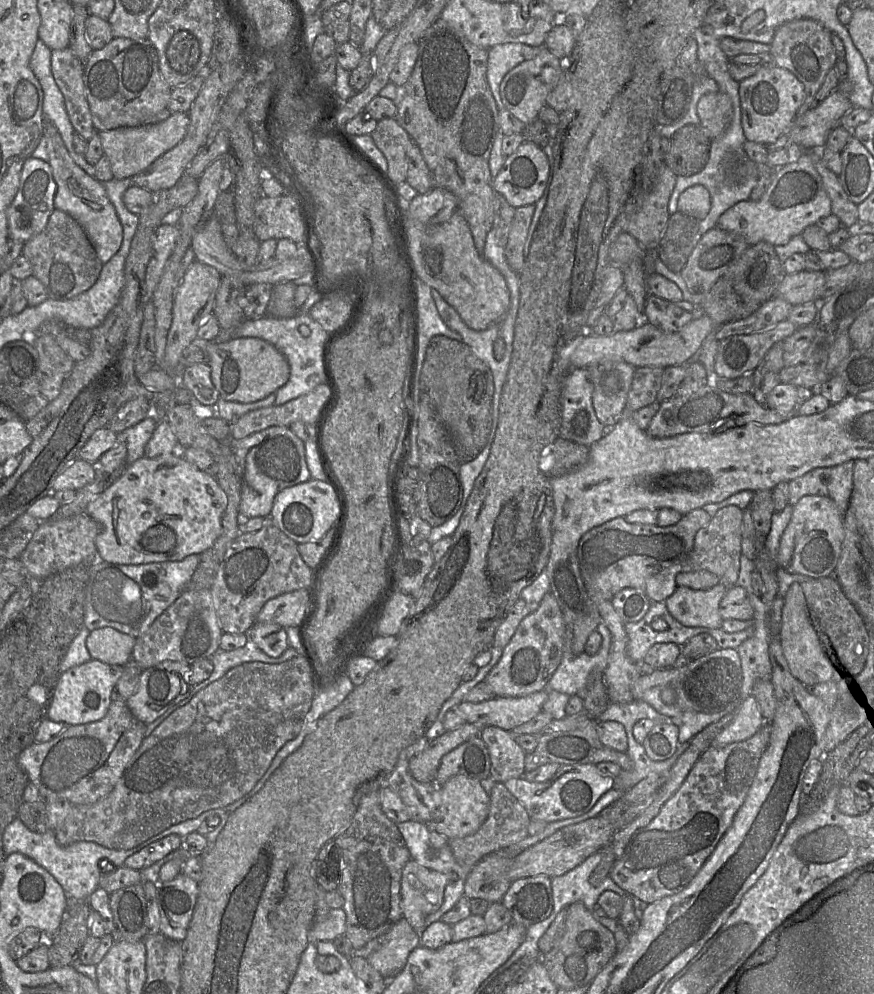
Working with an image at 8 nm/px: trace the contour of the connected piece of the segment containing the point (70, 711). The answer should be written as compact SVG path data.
M91 659L60 674L47 718L65 725L79 725L101 720L112 703L111 692L121 677L122 668L123 666Z

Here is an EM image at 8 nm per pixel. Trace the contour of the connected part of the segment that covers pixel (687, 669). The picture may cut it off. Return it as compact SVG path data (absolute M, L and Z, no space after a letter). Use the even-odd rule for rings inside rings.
M726 648L726 649L714 650L708 654L705 654L701 657L698 657L698 658L695 658L692 660L680 659L680 661L678 661L676 665L669 667L669 668L644 669L644 673L642 673L641 676L633 684L633 686L631 688L631 693L632 693L633 701L645 702L645 703L649 704L651 707L653 707L658 713L662 714L663 716L665 716L667 718L671 718L674 715L679 716L682 712L697 712L697 713L703 713L703 714L713 714L716 712L720 712L721 710L724 710L724 709L727 710L732 705L735 705L735 710L737 709L737 706L739 704L739 693L740 693L741 681L742 681L741 662L740 662L740 658L739 658L737 649ZM665 686L671 686L675 692L675 707L670 707L670 706L666 705L661 699L661 692Z

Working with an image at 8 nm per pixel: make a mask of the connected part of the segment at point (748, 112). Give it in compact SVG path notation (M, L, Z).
M775 65L764 66L756 74L739 82L738 92L744 137L748 141L763 145L775 143L781 135L788 132L796 118L798 109L805 99L805 89L802 82L790 71Z

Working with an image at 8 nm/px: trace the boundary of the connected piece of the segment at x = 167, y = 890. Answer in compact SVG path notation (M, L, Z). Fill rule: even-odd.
M183 873L173 880L157 884L157 902L160 912L160 933L171 940L182 942L188 931L196 901L199 894L199 883Z

